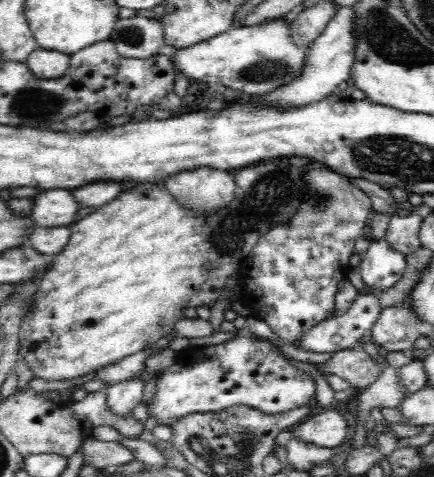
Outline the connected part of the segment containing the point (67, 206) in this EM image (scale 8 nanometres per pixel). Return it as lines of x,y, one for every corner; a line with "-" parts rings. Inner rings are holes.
58,188
40,190
34,196
30,196
30,199
32,210
29,216
37,227
70,227
76,216
76,210
79,209
71,190

